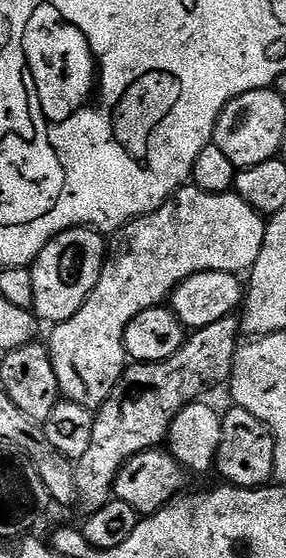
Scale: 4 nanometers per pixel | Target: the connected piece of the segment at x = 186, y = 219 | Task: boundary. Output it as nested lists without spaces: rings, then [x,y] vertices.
[[[184,185],[156,211],[133,219],[114,232],[112,239],[115,240],[110,240],[101,277],[93,293],[89,293],[85,305],[81,305],[81,309],[77,309],[77,313],[73,313],[69,321],[54,324],[50,328],[49,350],[62,398],[82,407],[102,407],[103,400],[113,393],[113,389],[123,378],[125,364],[128,362],[123,338],[129,321],[133,321],[133,317],[137,317],[137,313],[145,309],[160,306],[180,283],[197,273],[228,271],[240,274],[250,270],[263,248],[265,227],[266,220],[262,215],[239,195],[214,195],[200,191],[194,185]]]

